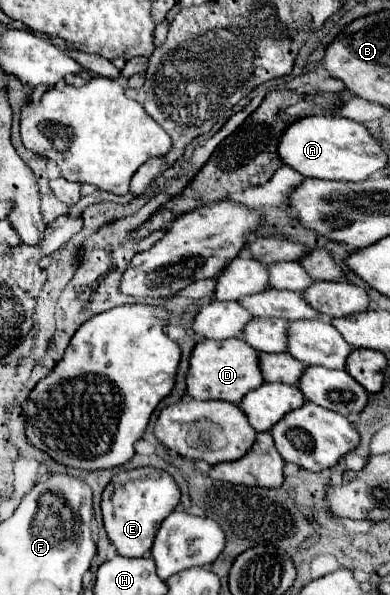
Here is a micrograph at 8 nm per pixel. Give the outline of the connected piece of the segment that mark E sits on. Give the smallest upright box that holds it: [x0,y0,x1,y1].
[103,466,181,558]

